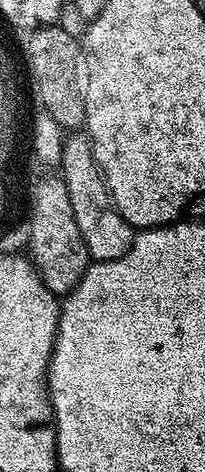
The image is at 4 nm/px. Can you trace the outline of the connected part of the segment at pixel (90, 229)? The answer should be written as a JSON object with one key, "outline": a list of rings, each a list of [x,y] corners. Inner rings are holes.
{"outline":[[[71,132],[64,137],[58,169],[65,184],[65,192],[69,192],[69,204],[73,204],[73,216],[77,219],[77,228],[81,228],[88,259],[91,262],[108,262],[125,256],[137,230],[125,221],[111,201],[111,193],[107,190],[103,174],[93,156],[91,139],[86,133]]]}

